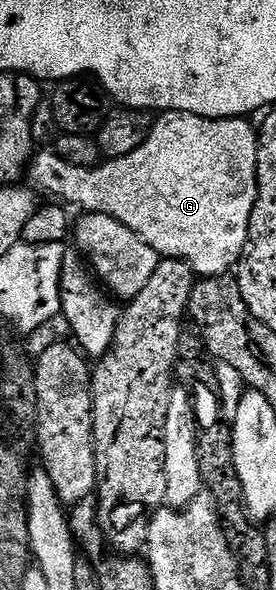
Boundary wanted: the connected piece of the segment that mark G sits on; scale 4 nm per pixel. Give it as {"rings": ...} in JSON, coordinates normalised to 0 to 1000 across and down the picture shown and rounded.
{"rings":[[[616,188],[554,207],[551,224],[536,227],[529,239],[514,246],[500,246],[500,253],[486,253],[486,259],[471,259],[457,266],[428,266],[424,269],[366,275],[355,283],[283,286],[268,280],[239,280],[239,273],[225,273],[225,266],[210,266],[199,254],[159,253],[149,254],[159,256],[149,263],[145,258],[120,261],[94,285],[94,297],[98,302],[116,302],[152,322],[178,324],[188,334],[228,341],[236,346],[264,344],[275,351],[304,351],[290,354],[301,354],[308,359],[366,358],[373,364],[395,364],[428,375],[442,375],[442,381],[457,381],[457,388],[500,395],[500,402],[514,402],[514,408],[540,412],[587,436],[663,439],[696,451],[696,458],[714,468],[812,469],[866,447],[870,431],[880,429],[884,417],[899,407],[906,368],[928,346],[928,268],[935,266],[928,239],[935,222],[924,214],[909,215],[899,207],[902,203],[884,198],[866,202],[750,202],[746,198],[717,198],[703,192],[674,192],[670,188]]]}

